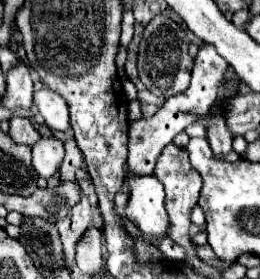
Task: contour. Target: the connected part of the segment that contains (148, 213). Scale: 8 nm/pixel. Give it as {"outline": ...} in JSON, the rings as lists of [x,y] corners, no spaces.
{"outline":[[[126,169],[126,183],[130,187],[130,199],[124,215],[148,237],[166,237],[168,213],[164,209],[164,185],[156,175],[136,177]]]}

